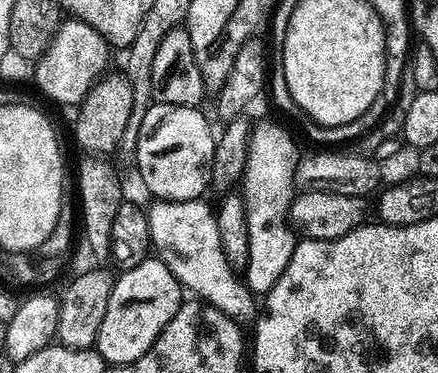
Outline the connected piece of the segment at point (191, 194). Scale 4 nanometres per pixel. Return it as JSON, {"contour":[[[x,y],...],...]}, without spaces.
{"contour":[[[151,103],[140,124],[140,138],[135,152],[136,171],[144,178],[151,197],[160,200],[196,200],[205,197],[206,188],[211,187],[210,175],[214,162],[215,133],[210,133],[210,124],[201,107],[172,106],[171,104]]]}

